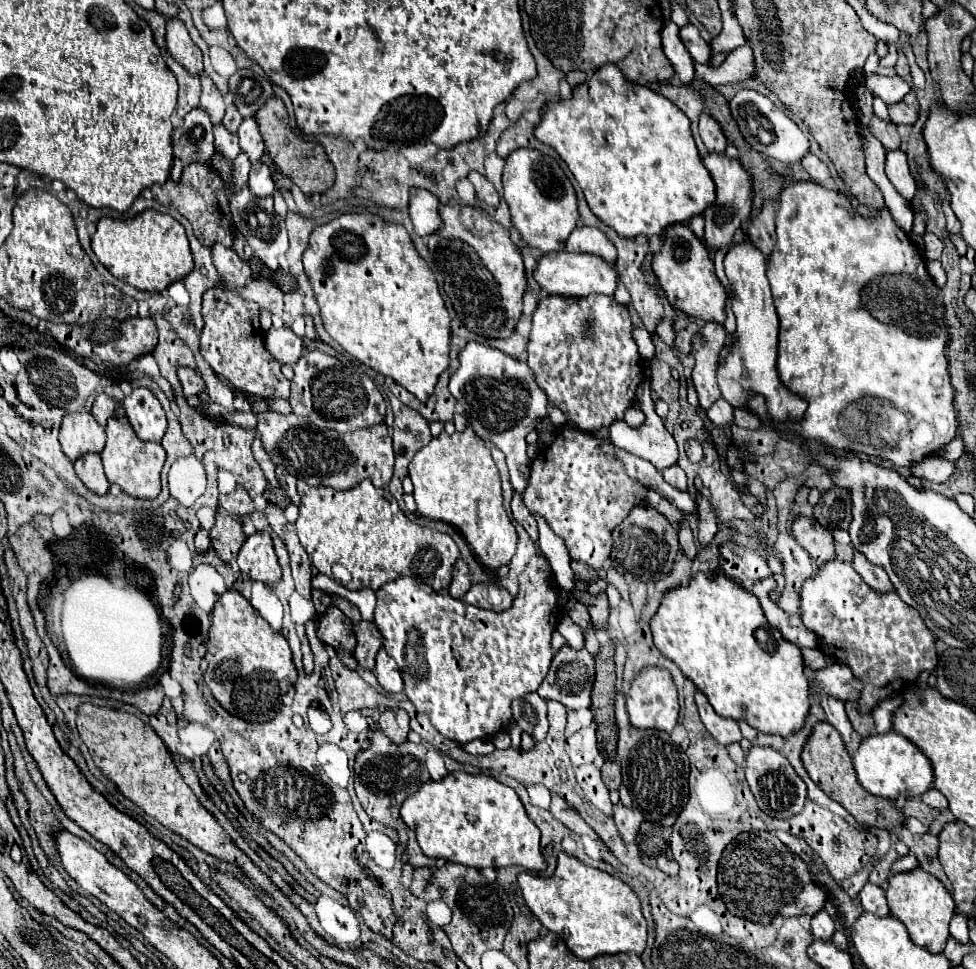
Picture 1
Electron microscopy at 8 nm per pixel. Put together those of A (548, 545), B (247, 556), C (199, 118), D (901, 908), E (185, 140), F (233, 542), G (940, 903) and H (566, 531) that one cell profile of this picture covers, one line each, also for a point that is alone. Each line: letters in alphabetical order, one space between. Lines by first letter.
A
B
C E
D G
F
H

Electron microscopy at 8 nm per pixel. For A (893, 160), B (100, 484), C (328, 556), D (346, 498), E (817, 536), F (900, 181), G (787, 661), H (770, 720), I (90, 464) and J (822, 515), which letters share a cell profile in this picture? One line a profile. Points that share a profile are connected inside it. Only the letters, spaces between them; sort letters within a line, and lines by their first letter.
A F
B I
C D
E
G H
J

